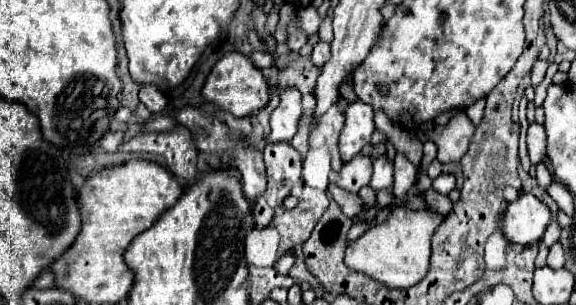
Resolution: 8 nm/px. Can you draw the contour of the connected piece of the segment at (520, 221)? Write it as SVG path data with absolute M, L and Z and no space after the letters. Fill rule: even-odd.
M522 194L516 202L508 204L502 232L514 244L538 242L550 224L550 208L534 194Z

